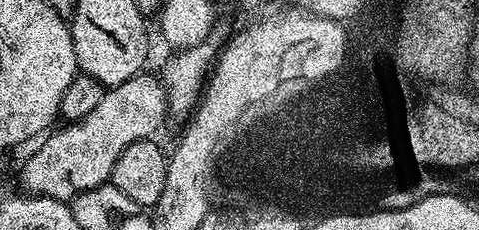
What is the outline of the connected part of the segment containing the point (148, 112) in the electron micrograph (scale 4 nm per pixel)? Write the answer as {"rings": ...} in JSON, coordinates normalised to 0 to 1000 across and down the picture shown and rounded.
{"rings":[[[307,322],[280,326],[269,352],[217,391],[211,443],[186,509],[142,530],[125,570],[109,565],[50,700],[46,826],[146,874],[186,822],[217,809],[230,783],[236,717],[244,717],[244,683],[253,683],[278,613],[317,600],[340,513],[351,513],[349,383],[330,322]]]}

